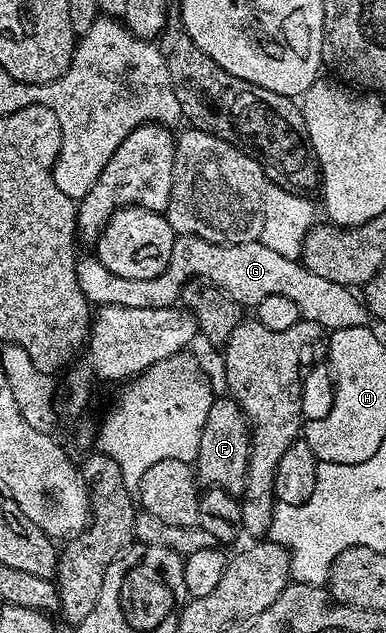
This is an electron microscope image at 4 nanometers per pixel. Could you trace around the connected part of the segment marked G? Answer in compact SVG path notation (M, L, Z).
M177 235L174 254L170 254L170 266L166 266L158 278L118 278L118 274L110 274L110 270L106 270L106 266L102 266L102 262L92 254L81 255L77 259L76 273L78 286L82 286L82 294L92 306L134 306L134 310L171 308L179 301L186 282L198 279L221 288L242 306L254 306L262 302L262 298L270 298L270 294L283 294L298 305L303 319L319 324L325 330L365 326L370 320L368 307L357 293L356 296L352 293L355 291L349 285L329 282L327 278L314 274L314 270L310 270L300 260L285 258L259 240L219 244L202 237Z

